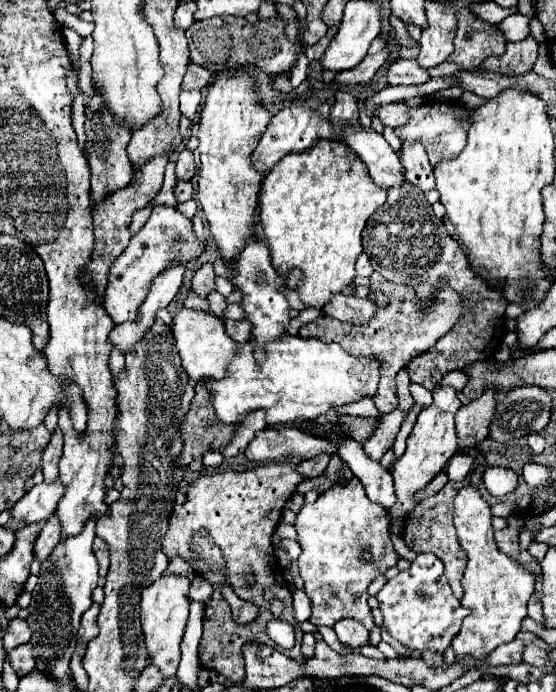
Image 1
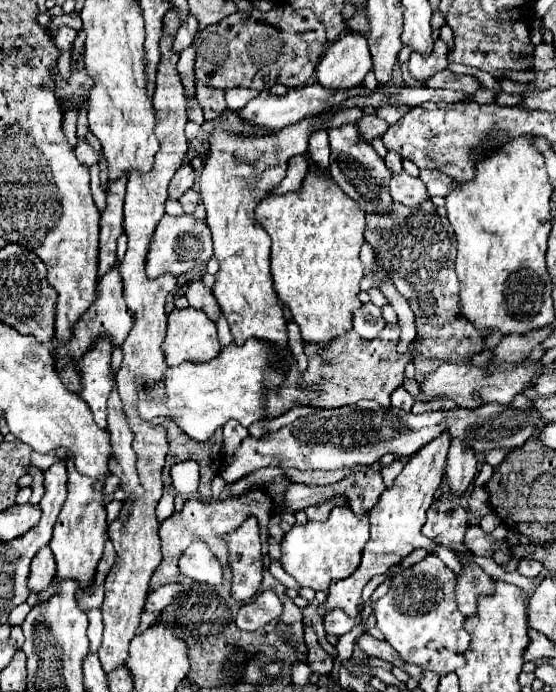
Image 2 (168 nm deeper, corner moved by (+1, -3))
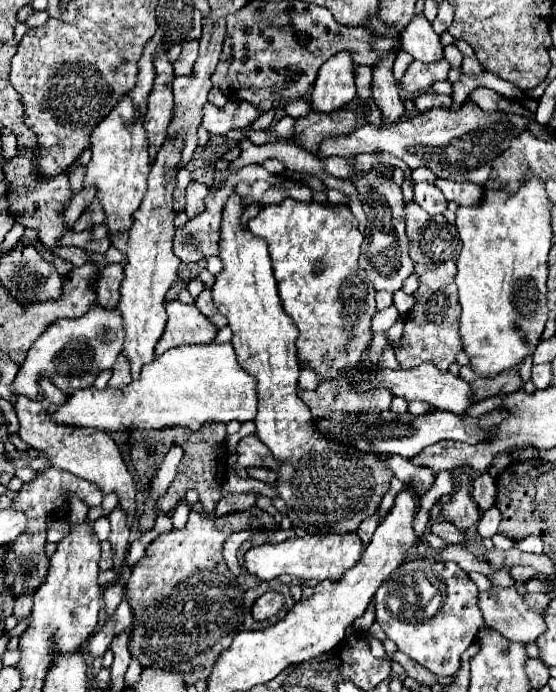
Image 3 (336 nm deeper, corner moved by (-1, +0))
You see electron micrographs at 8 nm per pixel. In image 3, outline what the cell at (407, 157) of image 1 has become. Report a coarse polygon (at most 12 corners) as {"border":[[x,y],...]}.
{"border":[[438,179],[436,185],[448,201],[474,207],[484,189],[468,181],[452,183]]}

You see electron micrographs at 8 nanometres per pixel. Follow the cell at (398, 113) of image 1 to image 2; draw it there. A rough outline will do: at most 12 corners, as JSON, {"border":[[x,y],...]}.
{"border":[[376,114],[358,120],[358,128],[366,138],[382,136],[388,122]]}

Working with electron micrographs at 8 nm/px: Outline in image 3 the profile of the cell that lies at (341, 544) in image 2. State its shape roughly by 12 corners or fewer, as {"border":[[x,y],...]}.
{"border":[[356,533],[252,547],[248,573],[336,581],[360,561]]}

